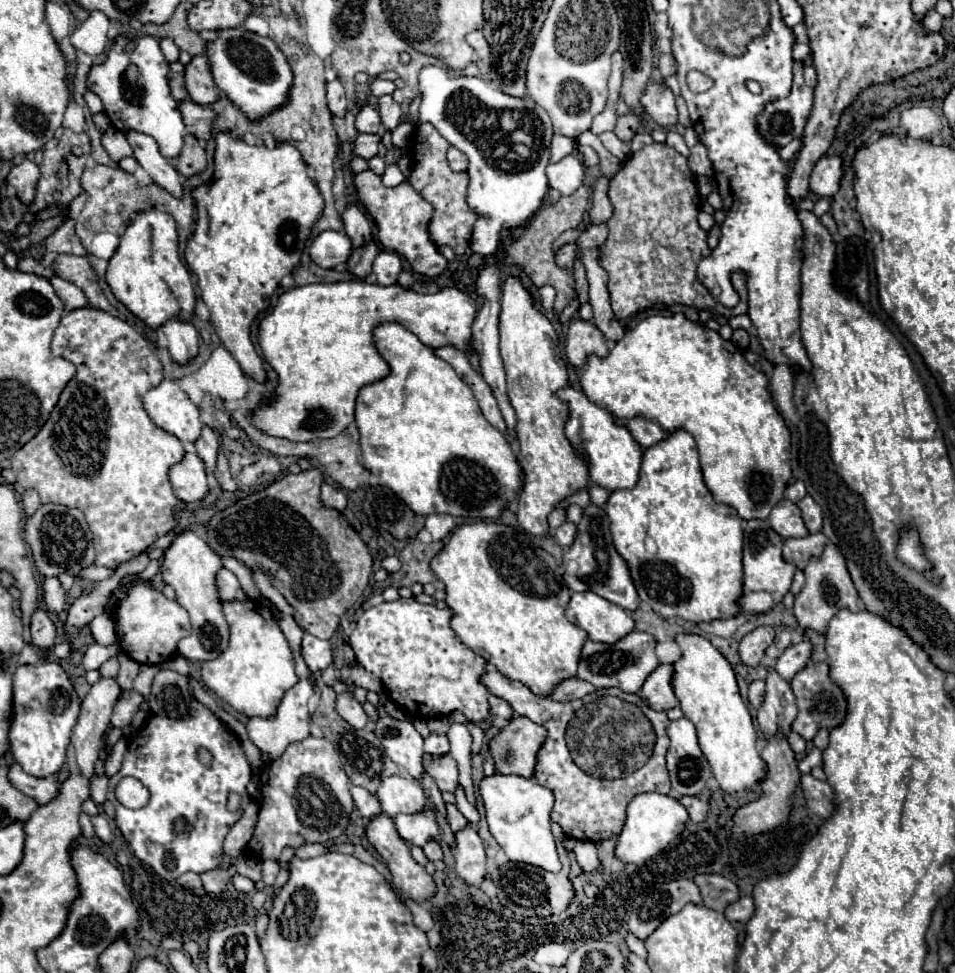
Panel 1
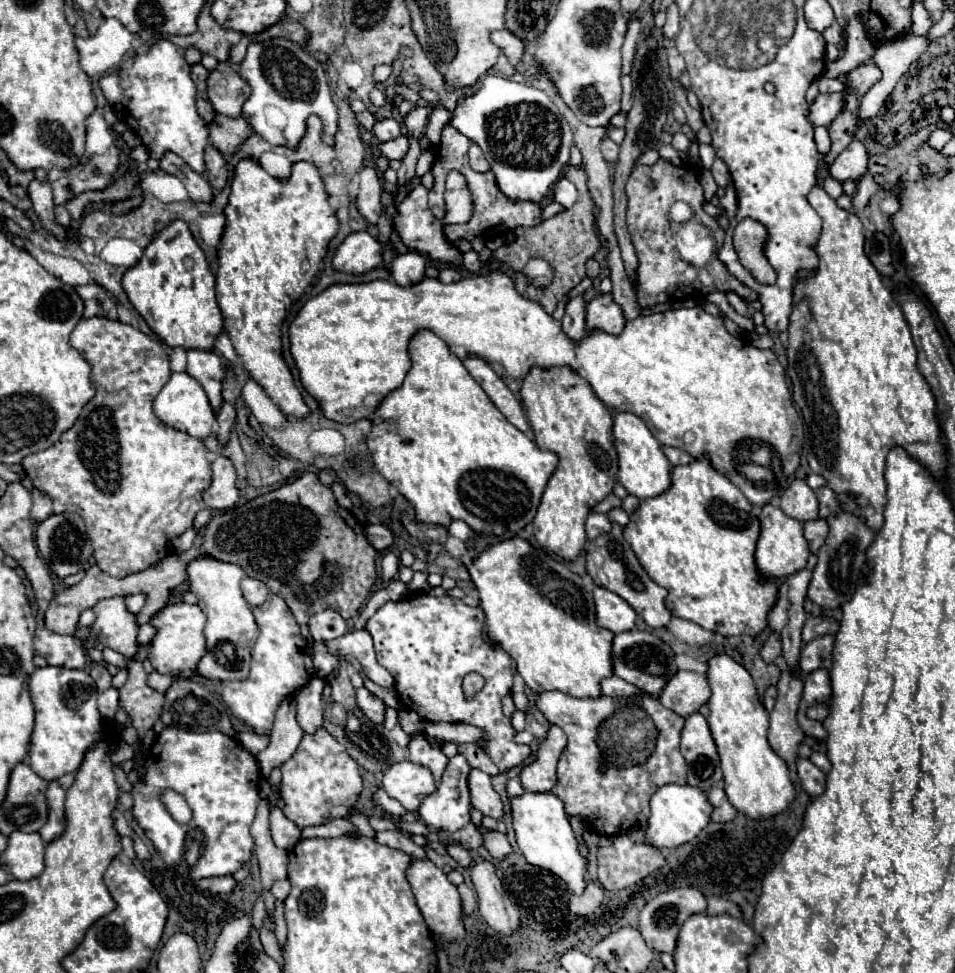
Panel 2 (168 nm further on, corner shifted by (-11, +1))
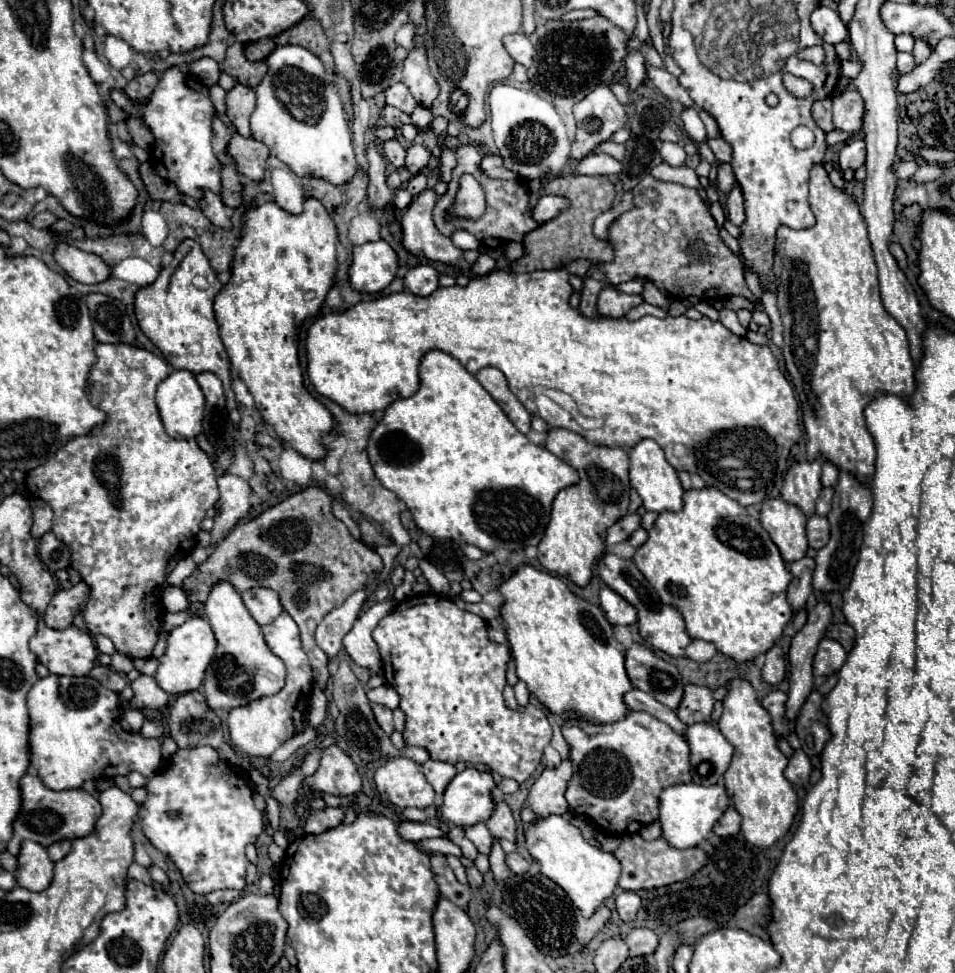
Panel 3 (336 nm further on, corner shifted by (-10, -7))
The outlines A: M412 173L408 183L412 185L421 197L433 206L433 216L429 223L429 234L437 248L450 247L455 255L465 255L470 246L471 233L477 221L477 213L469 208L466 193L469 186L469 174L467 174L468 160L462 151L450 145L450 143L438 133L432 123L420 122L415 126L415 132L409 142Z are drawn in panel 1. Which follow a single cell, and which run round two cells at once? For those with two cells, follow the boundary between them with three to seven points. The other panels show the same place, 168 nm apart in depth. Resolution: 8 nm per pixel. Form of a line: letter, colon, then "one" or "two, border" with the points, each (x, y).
A: two, border (451, 146), (446, 153), (449, 166), (455, 171), (465, 172)

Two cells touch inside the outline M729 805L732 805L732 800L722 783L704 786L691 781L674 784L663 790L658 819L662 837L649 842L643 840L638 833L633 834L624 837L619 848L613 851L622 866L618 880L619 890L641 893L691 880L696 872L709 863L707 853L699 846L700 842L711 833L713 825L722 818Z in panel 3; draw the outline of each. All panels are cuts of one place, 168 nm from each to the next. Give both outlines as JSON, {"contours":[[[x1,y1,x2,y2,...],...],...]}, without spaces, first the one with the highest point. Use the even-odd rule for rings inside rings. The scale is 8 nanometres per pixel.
{"contours":[[[691,781,669,786,660,796,658,821,661,823,662,838,677,849,698,847,711,833,713,825,722,818,729,805,732,805,732,800,722,783,704,786]],[[638,833,624,837,619,848,613,851,613,855,617,857,622,866,622,872,618,880,619,890,631,890,639,893,691,880,696,872,707,867,709,863,707,853,700,846,677,849,669,845,665,838,659,837,649,842,643,840]]]}

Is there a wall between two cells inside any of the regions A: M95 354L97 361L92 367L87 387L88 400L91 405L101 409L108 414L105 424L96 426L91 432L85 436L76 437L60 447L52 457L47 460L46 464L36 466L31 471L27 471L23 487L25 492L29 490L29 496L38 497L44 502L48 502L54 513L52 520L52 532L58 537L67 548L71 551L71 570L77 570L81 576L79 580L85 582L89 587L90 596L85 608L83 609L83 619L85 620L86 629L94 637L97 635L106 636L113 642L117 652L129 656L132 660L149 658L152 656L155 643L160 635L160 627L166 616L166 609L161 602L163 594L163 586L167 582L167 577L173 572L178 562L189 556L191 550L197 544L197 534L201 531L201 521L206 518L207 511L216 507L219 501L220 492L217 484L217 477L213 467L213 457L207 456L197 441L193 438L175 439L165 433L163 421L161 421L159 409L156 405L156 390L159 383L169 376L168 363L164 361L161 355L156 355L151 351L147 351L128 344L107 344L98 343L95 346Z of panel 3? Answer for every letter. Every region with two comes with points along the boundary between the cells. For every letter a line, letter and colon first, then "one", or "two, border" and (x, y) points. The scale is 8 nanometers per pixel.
A: one

